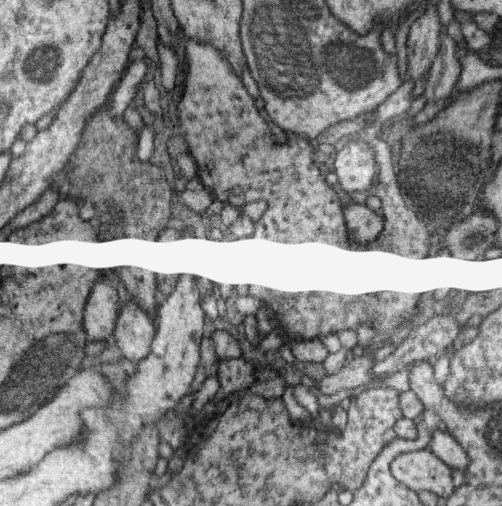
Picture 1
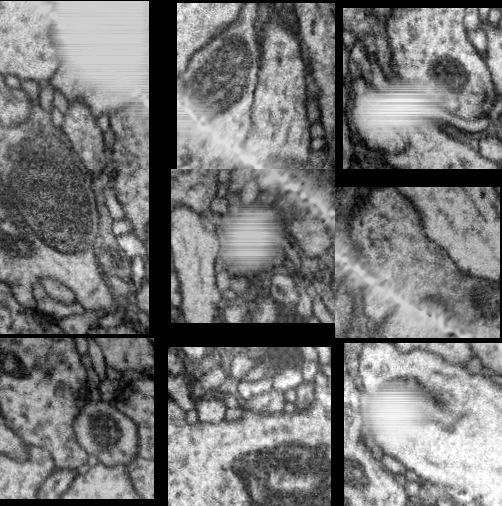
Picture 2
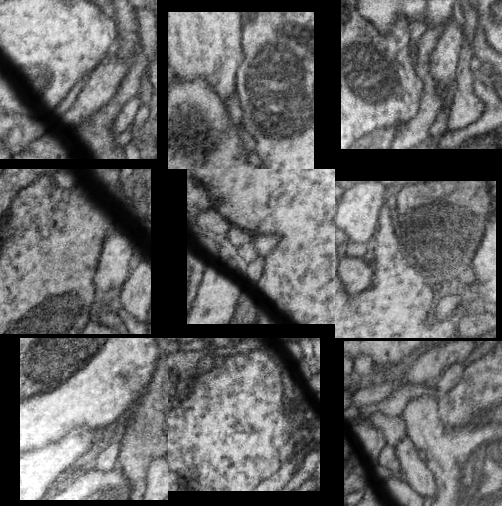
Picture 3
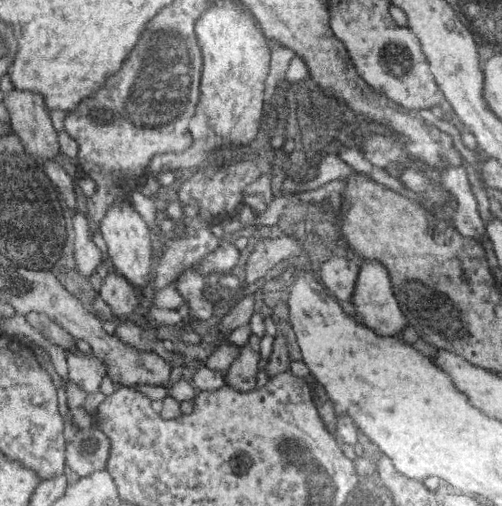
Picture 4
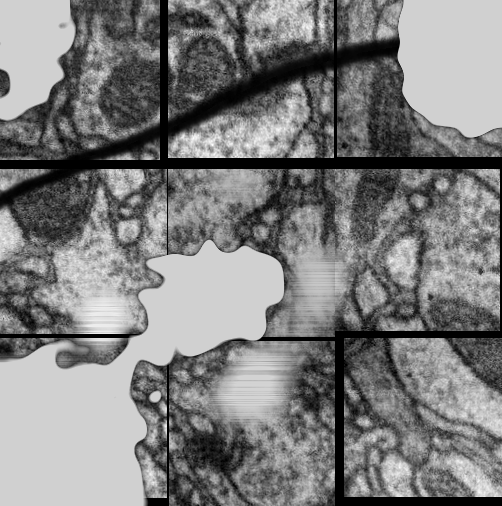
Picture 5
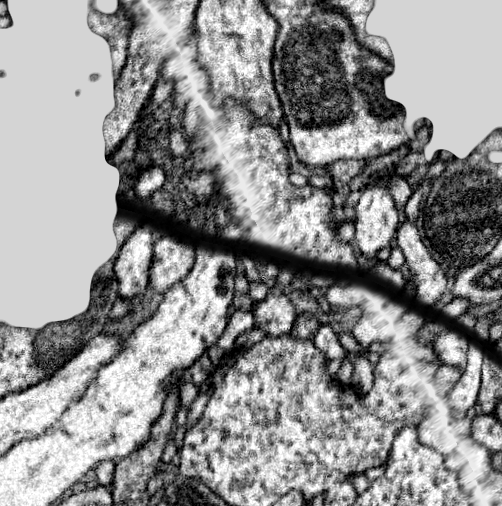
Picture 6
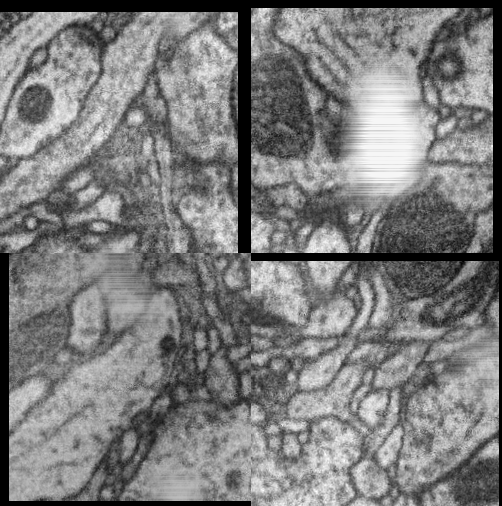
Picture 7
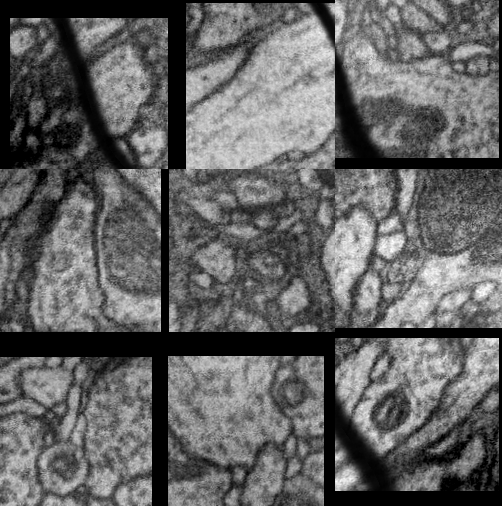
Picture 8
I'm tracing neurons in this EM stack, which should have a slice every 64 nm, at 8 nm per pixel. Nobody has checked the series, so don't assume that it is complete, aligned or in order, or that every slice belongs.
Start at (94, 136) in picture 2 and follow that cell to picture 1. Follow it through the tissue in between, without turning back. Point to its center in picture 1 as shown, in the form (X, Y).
(423, 35)

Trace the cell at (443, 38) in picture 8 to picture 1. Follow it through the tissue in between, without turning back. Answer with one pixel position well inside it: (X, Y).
(305, 399)

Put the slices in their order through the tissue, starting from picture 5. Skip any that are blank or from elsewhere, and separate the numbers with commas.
5, 3, 1, 6, 7, 4, 8, 2

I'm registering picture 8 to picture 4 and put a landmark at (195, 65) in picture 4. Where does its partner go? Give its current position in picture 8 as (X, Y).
(98, 235)

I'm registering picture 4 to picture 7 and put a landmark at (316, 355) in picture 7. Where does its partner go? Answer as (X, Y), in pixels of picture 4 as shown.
(141, 325)

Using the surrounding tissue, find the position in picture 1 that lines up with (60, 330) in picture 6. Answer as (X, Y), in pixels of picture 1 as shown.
(36, 369)

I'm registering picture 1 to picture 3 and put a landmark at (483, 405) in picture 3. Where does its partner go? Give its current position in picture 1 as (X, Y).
(487, 375)

